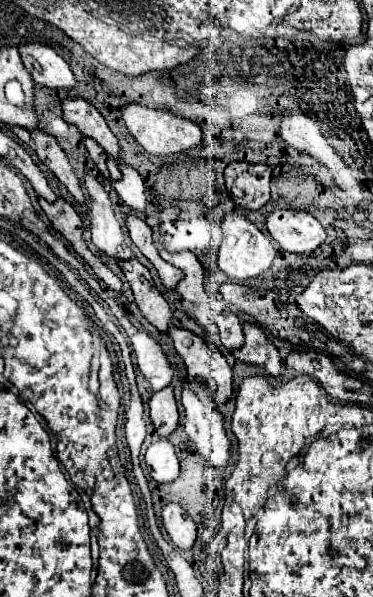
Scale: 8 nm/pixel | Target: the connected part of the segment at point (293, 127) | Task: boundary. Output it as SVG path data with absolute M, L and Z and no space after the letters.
M284 110L280 122L280 136L298 150L308 152L320 162L328 164L328 170L334 174L344 166L342 158L332 150L330 142L322 136L318 124L314 124L308 116L298 110Z

